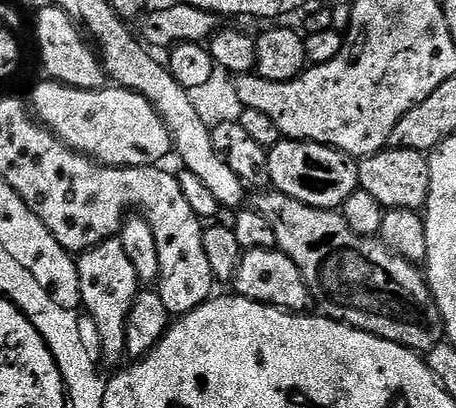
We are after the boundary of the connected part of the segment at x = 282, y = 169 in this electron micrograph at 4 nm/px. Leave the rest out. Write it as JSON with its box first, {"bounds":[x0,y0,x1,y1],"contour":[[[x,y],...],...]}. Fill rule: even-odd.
{"bounds":[269,137,359,211],"contour":[[[284,137],[276,146],[269,148],[269,153],[270,187],[296,201],[304,201],[304,205],[338,211],[344,201],[348,201],[348,197],[359,190],[358,163],[335,147]]]}

